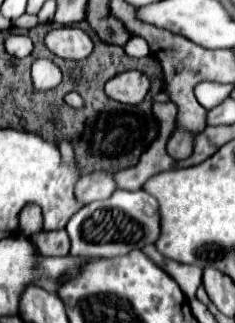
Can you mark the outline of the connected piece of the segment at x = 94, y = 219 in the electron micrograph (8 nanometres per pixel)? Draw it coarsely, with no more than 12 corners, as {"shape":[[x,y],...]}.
{"shape":[[116,189],[66,225],[72,257],[156,243],[158,203]]}

